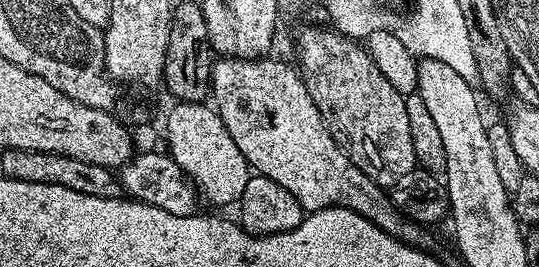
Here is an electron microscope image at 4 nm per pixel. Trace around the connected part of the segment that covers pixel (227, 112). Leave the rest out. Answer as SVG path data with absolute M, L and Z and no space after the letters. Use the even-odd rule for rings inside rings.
M223 56L216 59L211 66L211 92L213 107L219 112L225 130L237 144L237 149L247 159L248 164L258 175L273 178L277 186L285 186L293 198L303 207L304 213L325 210L326 208L348 208L385 230L393 238L404 240L406 244L427 246L431 236L426 227L408 220L403 213L395 209L388 189L383 188L373 178L369 178L347 156L344 145L335 141L335 136L327 128L321 110L313 106L309 90L300 76L298 67L286 64L283 60L235 59L234 56Z

